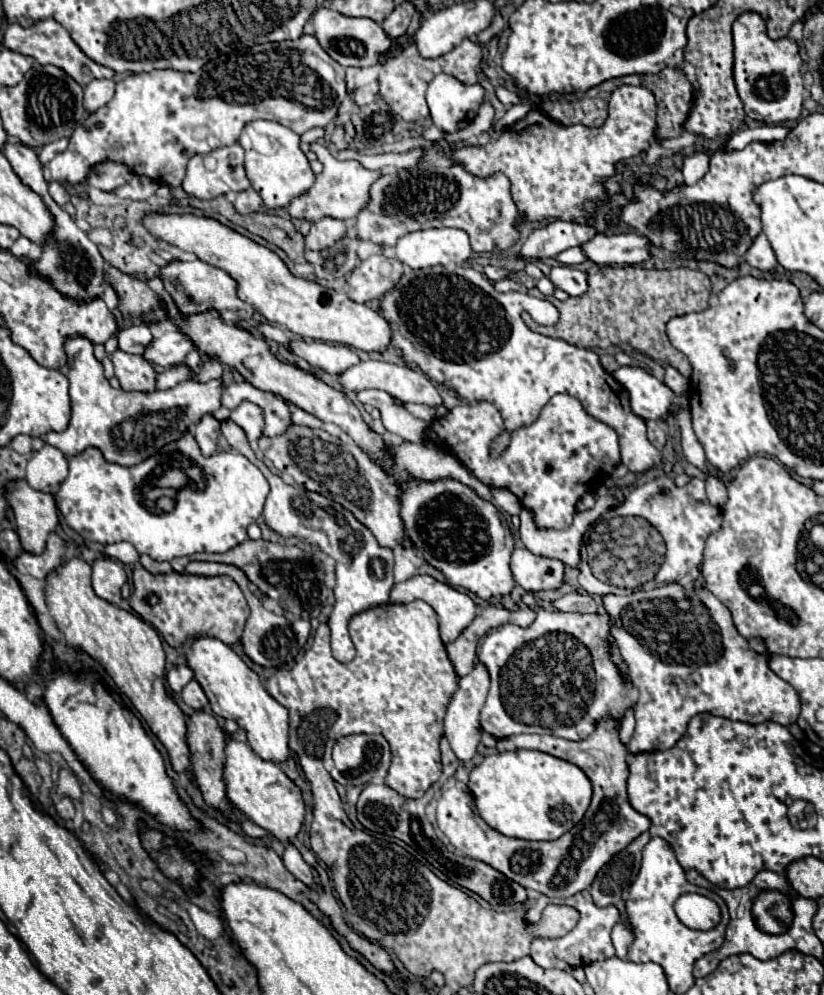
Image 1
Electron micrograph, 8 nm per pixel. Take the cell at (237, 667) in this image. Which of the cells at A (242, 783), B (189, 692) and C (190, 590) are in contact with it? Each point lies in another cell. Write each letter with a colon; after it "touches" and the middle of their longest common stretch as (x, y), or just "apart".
A: touches (259, 756)
B: touches (204, 691)
C: touches (211, 637)

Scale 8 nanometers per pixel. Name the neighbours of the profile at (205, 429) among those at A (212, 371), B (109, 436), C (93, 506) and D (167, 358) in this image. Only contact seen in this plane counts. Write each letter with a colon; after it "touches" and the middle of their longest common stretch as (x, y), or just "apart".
A: apart
B: touches (199, 418)
C: touches (199, 446)
D: apart

